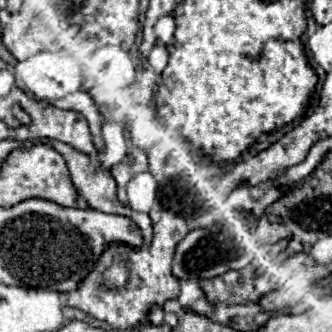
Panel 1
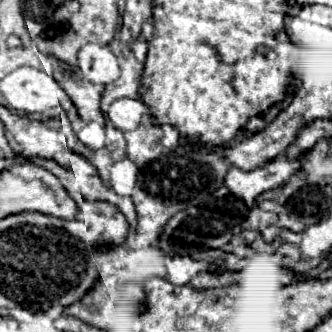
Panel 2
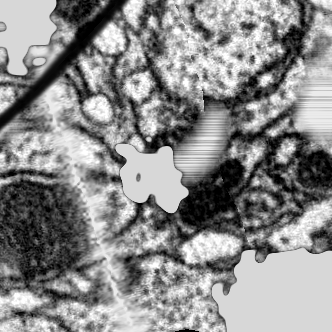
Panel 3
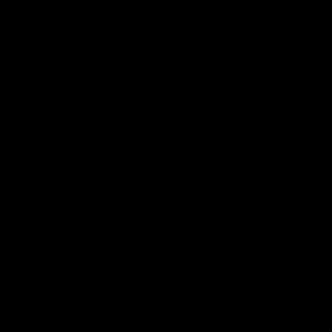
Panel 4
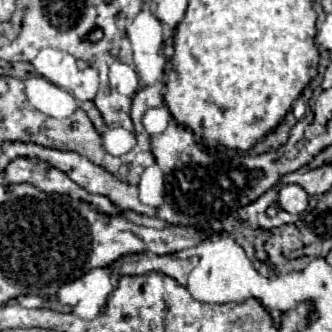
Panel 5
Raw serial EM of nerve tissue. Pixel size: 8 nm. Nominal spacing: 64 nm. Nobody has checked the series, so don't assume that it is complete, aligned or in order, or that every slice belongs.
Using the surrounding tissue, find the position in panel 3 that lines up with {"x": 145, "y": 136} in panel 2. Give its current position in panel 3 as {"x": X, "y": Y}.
{"x": 153, "y": 111}

